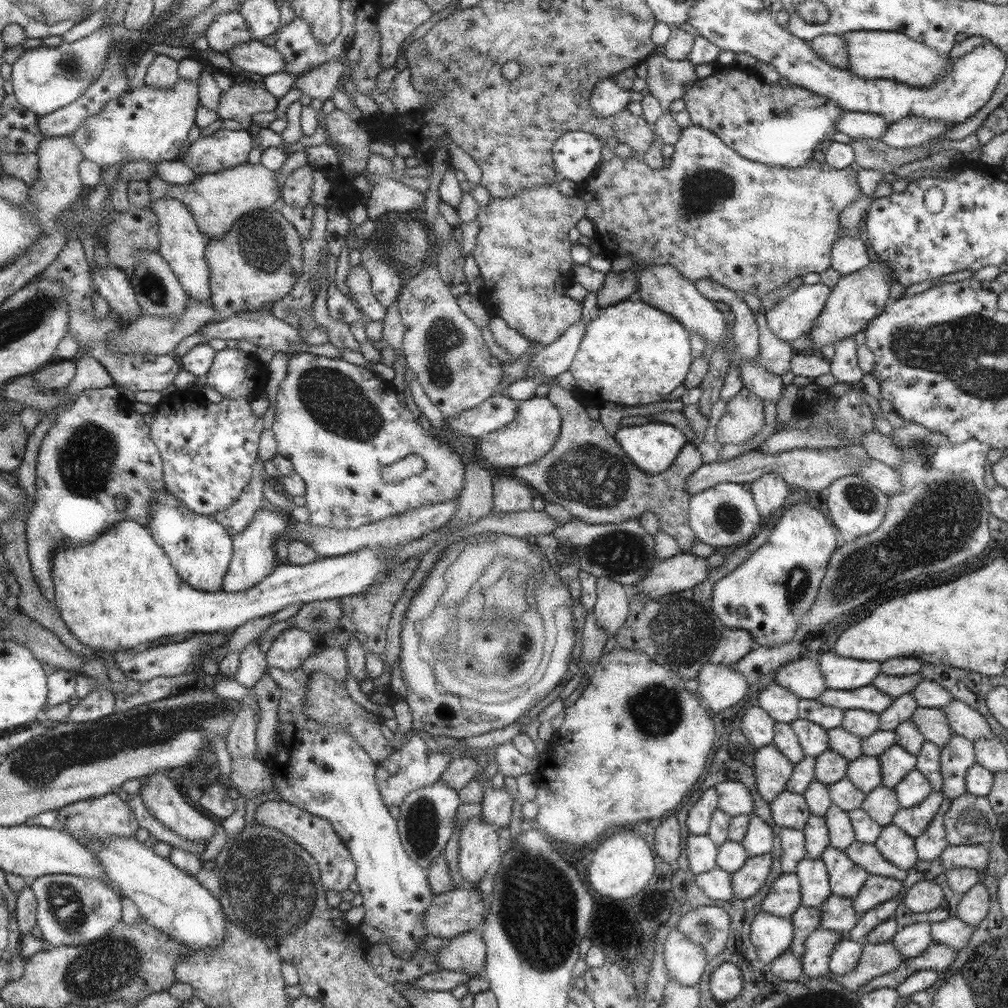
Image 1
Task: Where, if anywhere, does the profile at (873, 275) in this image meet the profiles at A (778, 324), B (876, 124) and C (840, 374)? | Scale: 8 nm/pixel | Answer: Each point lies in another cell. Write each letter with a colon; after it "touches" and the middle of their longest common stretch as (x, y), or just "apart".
A: touches (819, 313)
B: apart
C: touches (841, 340)

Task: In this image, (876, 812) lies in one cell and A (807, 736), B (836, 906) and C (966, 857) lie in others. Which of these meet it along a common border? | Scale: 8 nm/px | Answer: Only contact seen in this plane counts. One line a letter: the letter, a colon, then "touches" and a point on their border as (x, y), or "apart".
A: apart
B: apart
C: apart

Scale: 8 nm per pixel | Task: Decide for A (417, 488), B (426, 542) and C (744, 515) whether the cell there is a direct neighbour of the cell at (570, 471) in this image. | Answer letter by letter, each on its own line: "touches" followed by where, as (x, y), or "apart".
A: apart
B: apart
C: touches (688, 520)

